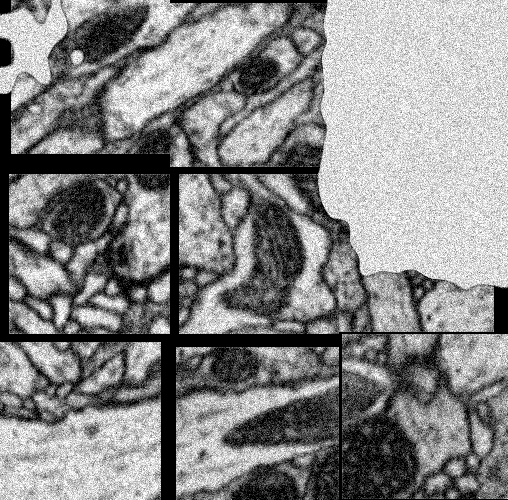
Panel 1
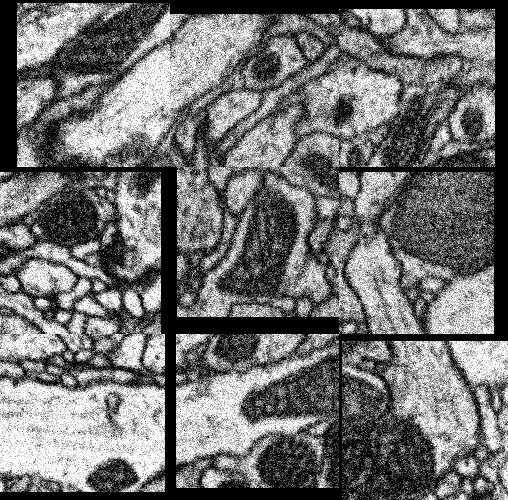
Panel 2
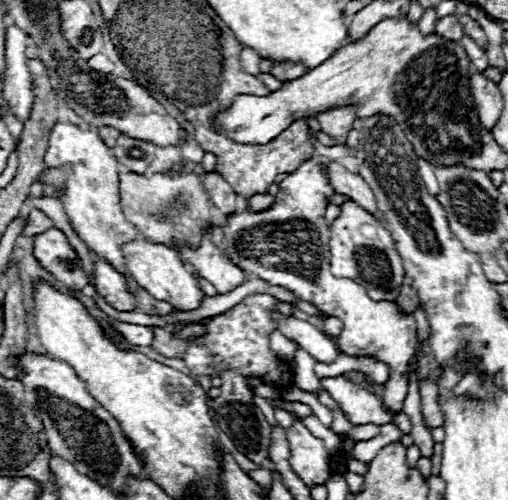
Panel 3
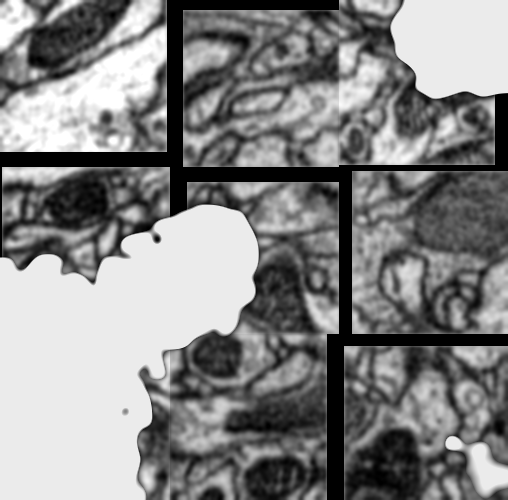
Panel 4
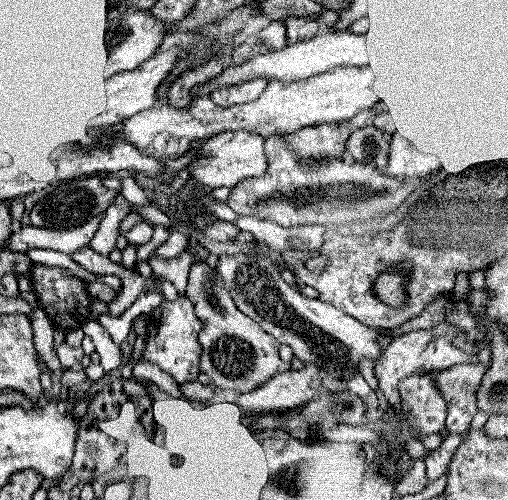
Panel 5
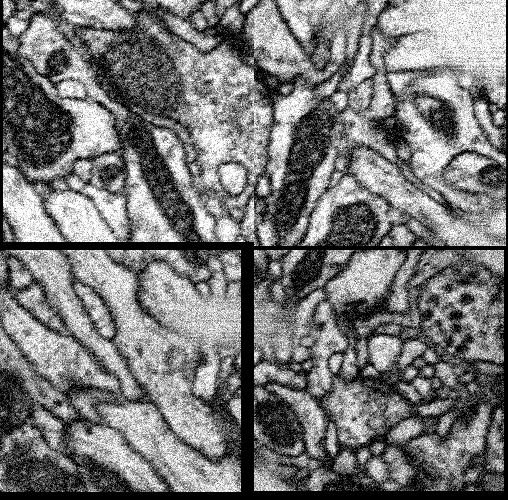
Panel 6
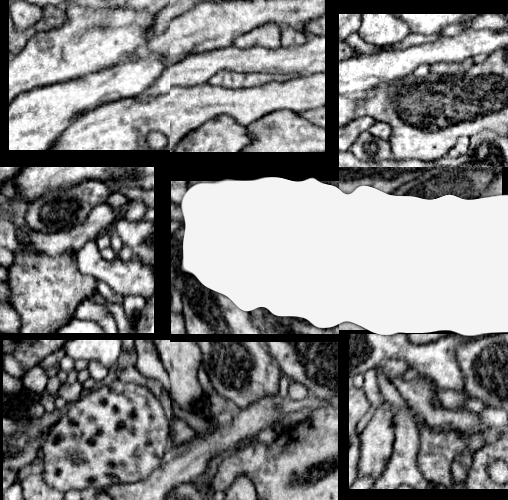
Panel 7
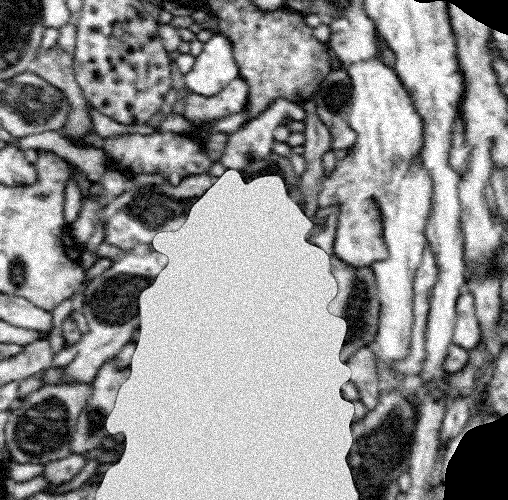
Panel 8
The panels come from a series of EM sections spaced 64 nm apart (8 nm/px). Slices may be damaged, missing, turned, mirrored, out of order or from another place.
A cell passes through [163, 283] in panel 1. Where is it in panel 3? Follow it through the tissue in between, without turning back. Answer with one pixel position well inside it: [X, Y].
[323, 348]

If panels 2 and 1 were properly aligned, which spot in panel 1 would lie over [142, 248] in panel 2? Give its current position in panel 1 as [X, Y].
[155, 234]

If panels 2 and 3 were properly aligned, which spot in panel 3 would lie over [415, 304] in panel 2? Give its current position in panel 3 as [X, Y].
[278, 82]

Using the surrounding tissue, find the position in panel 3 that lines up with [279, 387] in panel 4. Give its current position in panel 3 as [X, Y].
[378, 201]

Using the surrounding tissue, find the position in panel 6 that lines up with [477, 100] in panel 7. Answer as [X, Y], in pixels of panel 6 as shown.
[14, 88]

